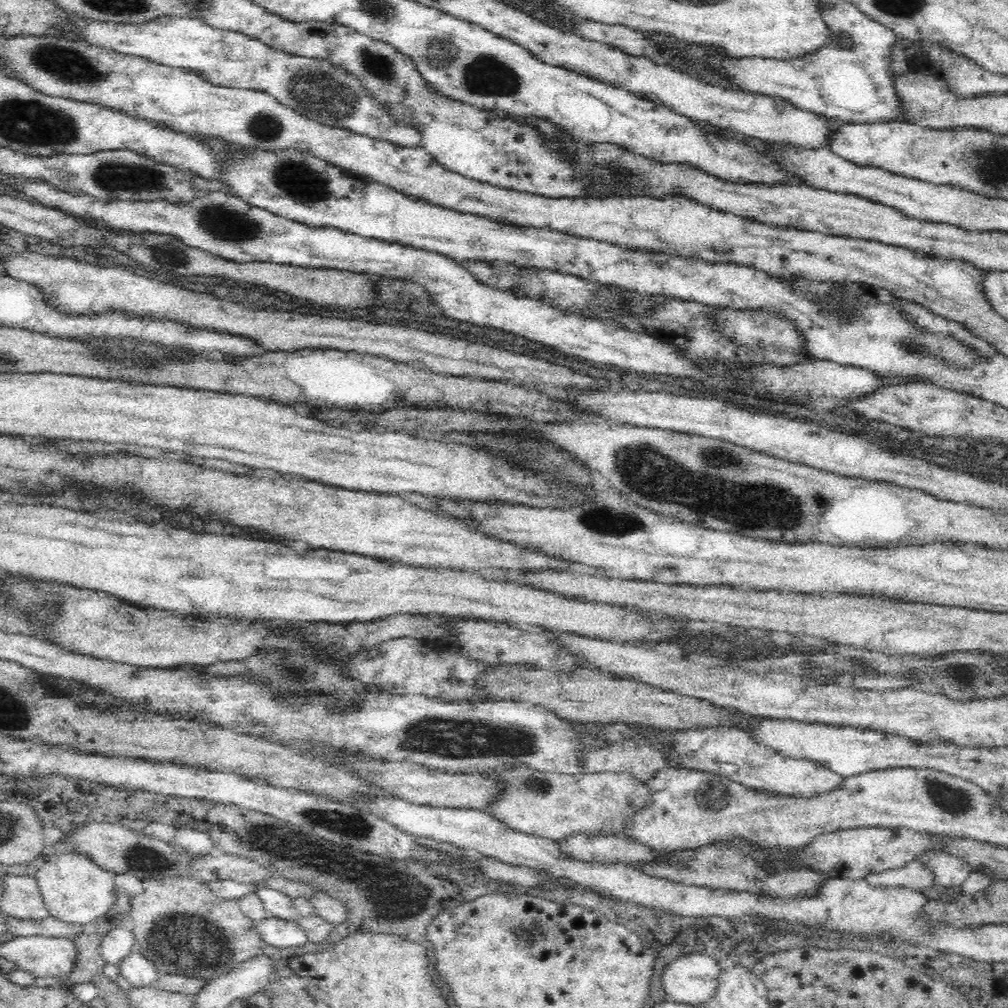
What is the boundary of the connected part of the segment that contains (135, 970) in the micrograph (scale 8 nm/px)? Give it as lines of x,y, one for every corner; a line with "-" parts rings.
137,949
124,958
118,968
119,974
134,987
150,986
158,981
161,974
158,967

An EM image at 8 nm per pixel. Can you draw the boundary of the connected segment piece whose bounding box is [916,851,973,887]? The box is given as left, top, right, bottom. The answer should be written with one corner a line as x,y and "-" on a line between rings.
946,851
930,852
916,860
926,863
936,873
936,884
941,887
960,887
973,871
962,858

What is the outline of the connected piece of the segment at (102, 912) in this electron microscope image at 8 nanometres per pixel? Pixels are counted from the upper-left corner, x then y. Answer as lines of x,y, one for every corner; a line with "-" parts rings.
75,852
59,856
53,854
44,859
43,865
34,874
52,916
66,922
92,925
95,918
112,917
111,909
115,910
114,904
118,902
116,876
118,873
98,865
90,855

